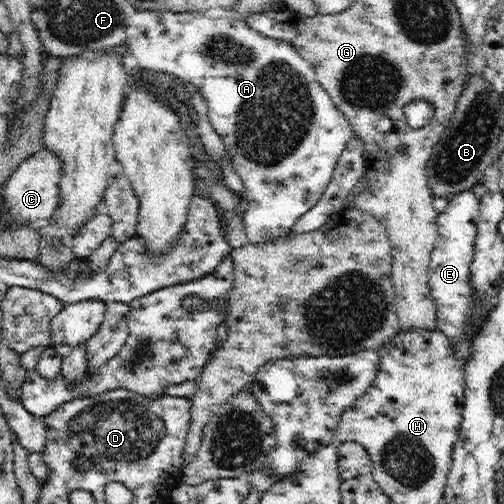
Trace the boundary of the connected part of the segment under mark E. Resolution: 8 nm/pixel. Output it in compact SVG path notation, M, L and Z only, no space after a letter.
M464 190L451 196L446 208L437 216L438 238L429 264L430 294L436 303L436 328L452 341L464 339L474 329L470 323L472 316L490 311L476 295L470 280L480 205L480 199L472 191Z

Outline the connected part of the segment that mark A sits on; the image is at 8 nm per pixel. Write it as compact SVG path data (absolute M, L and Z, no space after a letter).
M131 10L125 25L128 53L136 58L138 67L182 78L204 95L210 124L222 137L227 158L245 188L249 209L242 223L248 242L258 244L284 237L296 220L320 200L338 159L354 136L348 118L316 80L312 65L289 42L268 38L242 19Z

